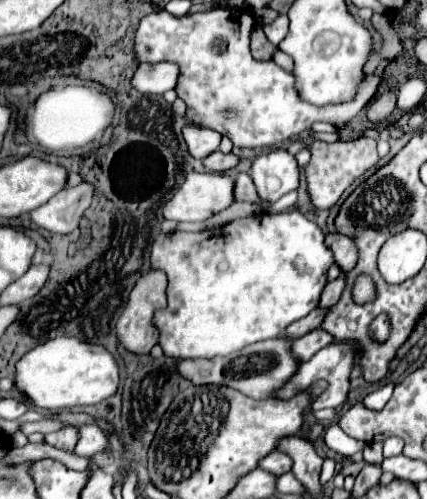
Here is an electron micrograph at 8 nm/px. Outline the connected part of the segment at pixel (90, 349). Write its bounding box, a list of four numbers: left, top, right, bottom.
[16,338,120,410]

